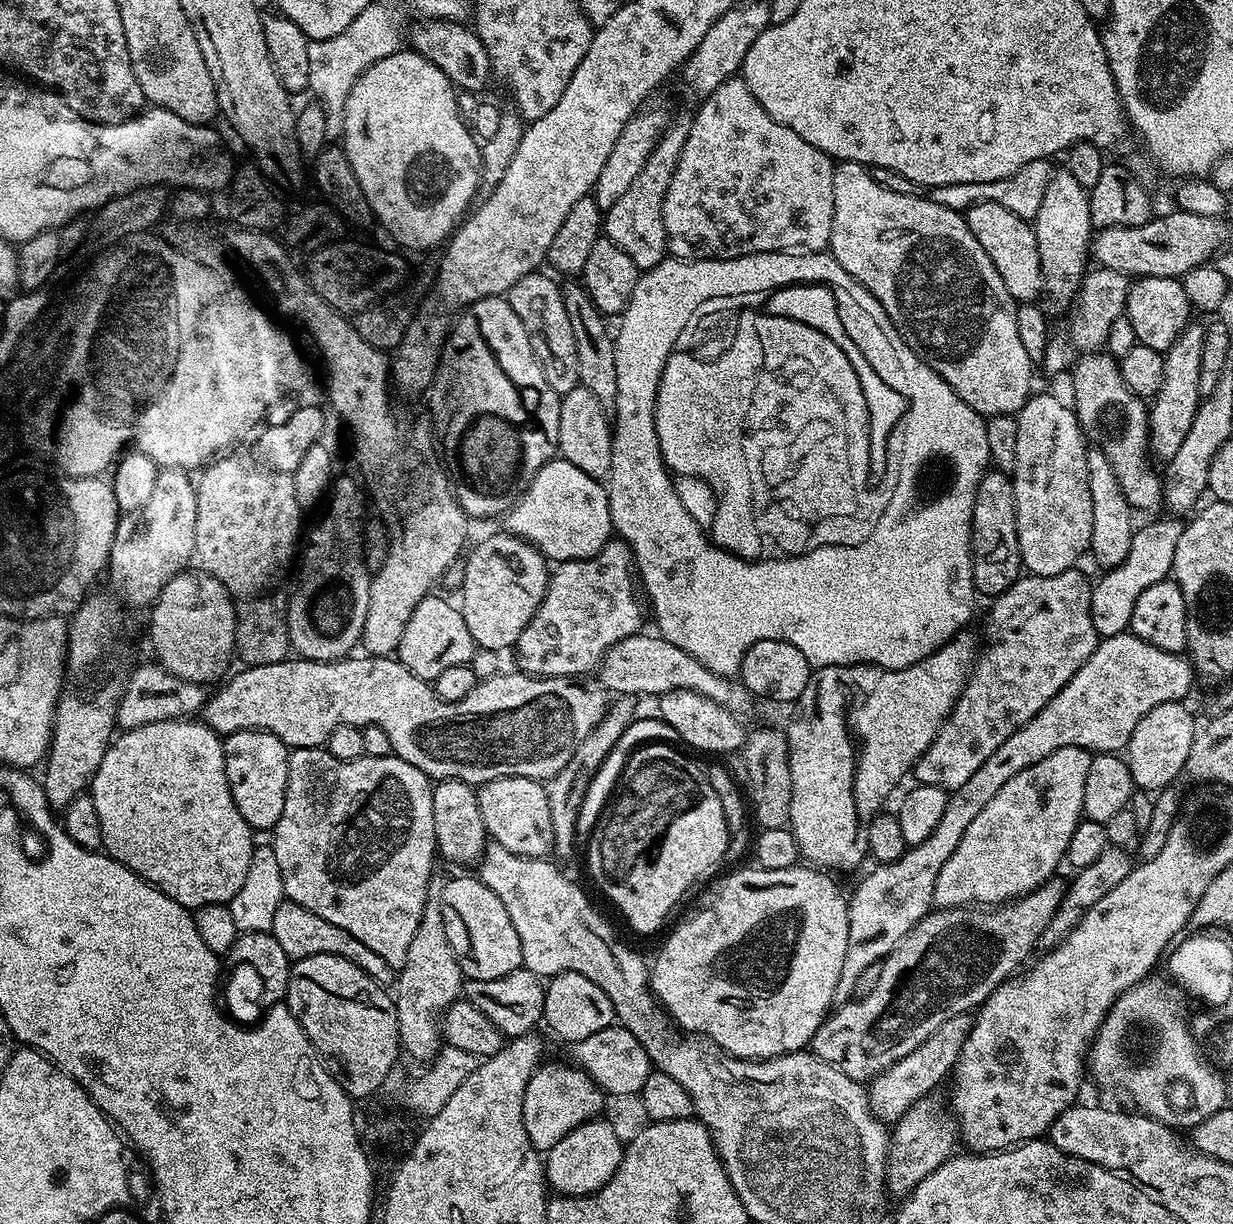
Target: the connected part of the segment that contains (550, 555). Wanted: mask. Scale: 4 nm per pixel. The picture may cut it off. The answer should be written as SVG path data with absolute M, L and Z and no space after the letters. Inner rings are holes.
M553 458L538 470L528 491L516 501L502 523L508 527L507 535L527 540L552 562L597 556L614 536L607 487L563 458Z

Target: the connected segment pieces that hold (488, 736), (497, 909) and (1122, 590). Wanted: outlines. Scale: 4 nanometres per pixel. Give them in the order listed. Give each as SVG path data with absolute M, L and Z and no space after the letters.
M364 654L361 660L357 658L345 658L343 660L306 660L303 658L292 658L283 660L280 664L271 664L270 666L251 666L245 667L245 672L240 672L216 697L209 699L202 710L202 720L209 728L217 732L221 738L226 738L235 732L242 730L258 730L259 732L269 732L274 734L289 749L294 748L319 748L327 745L328 739L340 726L354 726L355 728L378 727L386 730L386 735L390 737L390 746L395 755L401 756L410 766L418 766L418 770L425 772L433 781L441 780L461 780L473 786L479 786L490 782L494 778L503 776L521 776L547 782L552 777L557 776L564 766L586 742L586 738L591 732L600 725L600 719L608 713L610 707L610 693L607 688L599 683L584 684L588 682L577 682L575 679L567 676L529 676L519 670L508 672L505 676L492 676L489 680L481 679L476 688L466 698L458 702L446 702L439 694L436 693L435 687L429 681L415 676L407 666L401 664L399 659L387 658L384 656L373 656Z
M475 875L445 879L442 890L442 918L446 922L446 938L460 963L460 971L468 980L502 978L524 963L518 930L502 906L502 898Z
M1178 518L1168 519L1172 520L1158 520L1142 528L1137 527L1132 533L1126 558L1118 567L1107 569L1098 582L1095 581L1091 592L1091 621L1099 637L1116 636L1127 631L1134 604L1142 590L1171 575L1177 538L1181 536L1184 524Z

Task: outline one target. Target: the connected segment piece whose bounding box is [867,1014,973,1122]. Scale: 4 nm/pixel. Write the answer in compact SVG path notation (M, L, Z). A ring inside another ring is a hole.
M968 1014L942 1022L942 1026L938 1026L938 1030L934 1030L934 1034L930 1034L930 1038L922 1042L922 1046L910 1050L906 1058L894 1062L894 1066L890 1066L885 1072L879 1072L867 1089L868 1105L875 1116L885 1122L898 1121L908 1107L933 1093L943 1080L945 1083L946 1077L956 1067L956 1060L960 1057L962 1046L970 1034L972 1022L973 1017Z

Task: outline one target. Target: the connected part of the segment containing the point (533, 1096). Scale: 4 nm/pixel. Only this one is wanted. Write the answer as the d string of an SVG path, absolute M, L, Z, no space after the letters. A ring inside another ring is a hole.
M543 1063L537 1068L536 1073L530 1078L530 1082L526 1086L526 1094L522 1098L522 1122L526 1126L526 1134L537 1152L541 1154L548 1153L554 1146L554 1142L566 1138L566 1134L570 1134L570 1130L582 1126L587 1120L597 1119L603 1113L600 1111L604 1108L604 1100L606 1101L605 1093L581 1068L575 1066L567 1068L564 1064L548 1063Z

